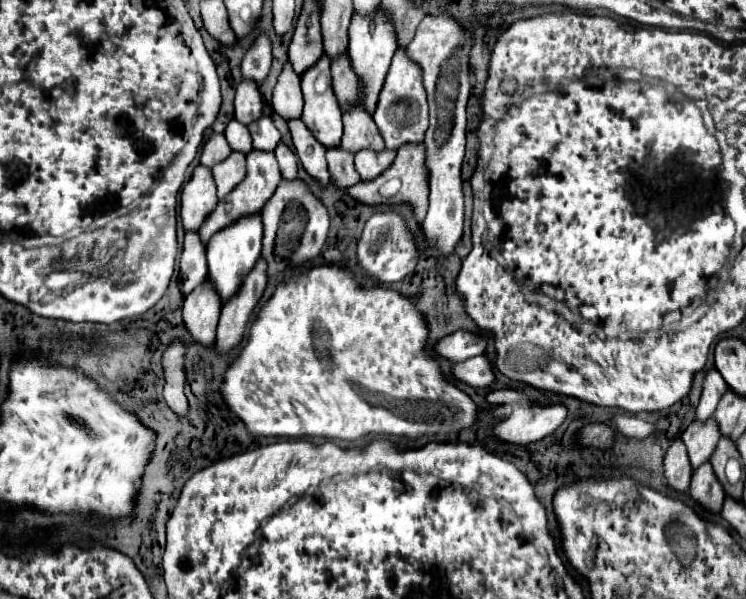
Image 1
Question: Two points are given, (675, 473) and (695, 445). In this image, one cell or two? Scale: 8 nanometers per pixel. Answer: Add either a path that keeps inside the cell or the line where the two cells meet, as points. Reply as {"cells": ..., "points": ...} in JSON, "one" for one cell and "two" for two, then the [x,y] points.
{"cells":"two","points":[[680,436],[682,442],[684,443],[684,446],[686,447],[686,452],[688,458],[690,459],[690,466],[692,467],[693,471]]}

